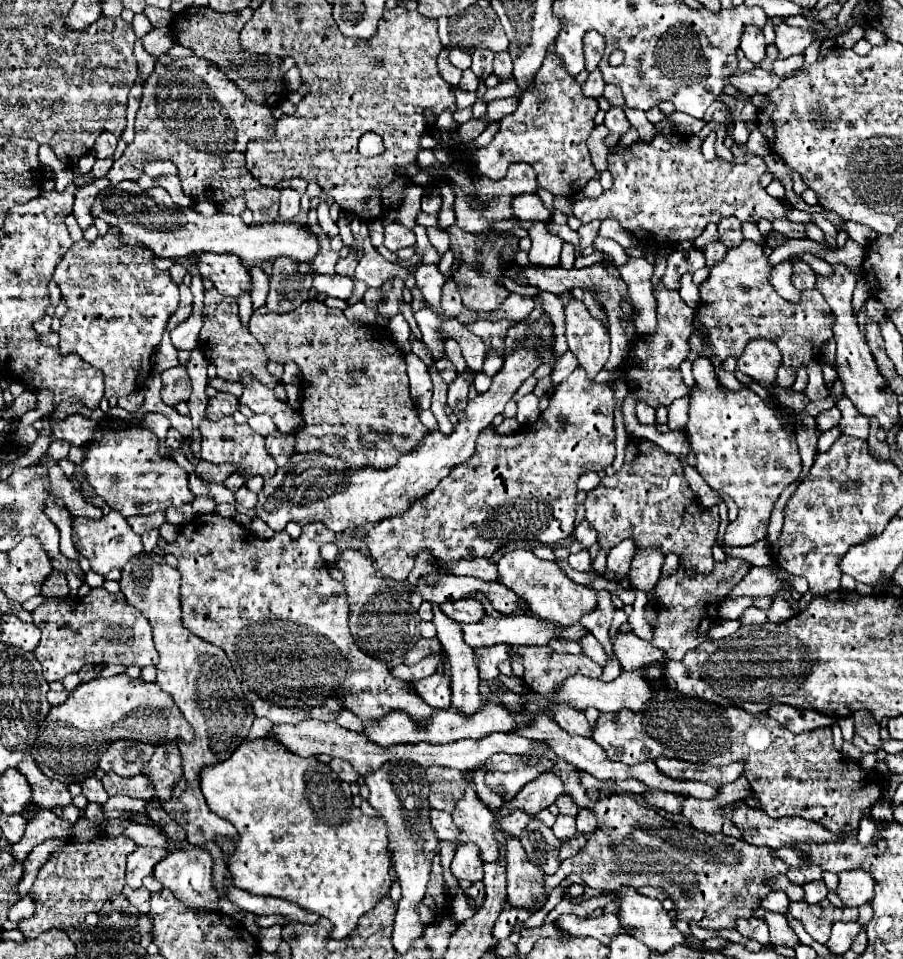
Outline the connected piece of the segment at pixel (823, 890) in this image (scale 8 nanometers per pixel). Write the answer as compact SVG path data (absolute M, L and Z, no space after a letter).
M809 881L809 883L803 883L801 887L805 891L807 903L817 903L817 901L823 901L827 897L827 887L823 881Z

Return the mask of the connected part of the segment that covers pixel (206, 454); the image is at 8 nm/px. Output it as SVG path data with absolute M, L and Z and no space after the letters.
M223 417L221 421L217 423L211 423L211 421L201 421L201 435L203 435L203 441L201 441L201 459L209 461L209 463L233 463L233 465L239 465L241 473L249 479L249 477L255 477L255 475L261 475L261 477L273 477L273 473L277 471L277 465L273 461L273 457L265 451L265 437L255 433L247 423L239 425L235 423L233 417Z

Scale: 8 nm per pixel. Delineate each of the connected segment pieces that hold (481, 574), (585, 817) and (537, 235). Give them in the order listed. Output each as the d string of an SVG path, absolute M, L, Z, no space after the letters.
M479 559L479 561L459 561L459 563L449 563L449 565L441 565L445 569L449 569L453 575L473 575L477 579L485 579L485 581L499 581L497 577L497 565L487 561L487 559Z
M581 809L577 815L577 831L583 835L591 835L597 831L597 819L593 813L589 813L589 809Z
M533 223L527 229L531 237L531 249L529 249L529 263L531 265L549 265L555 267L559 265L559 255L561 255L561 237L549 233L545 223Z

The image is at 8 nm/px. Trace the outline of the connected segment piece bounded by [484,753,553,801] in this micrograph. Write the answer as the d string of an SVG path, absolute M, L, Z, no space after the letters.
M498 753L489 757L484 767L485 783L489 785L489 789L495 791L497 787L501 787L503 791L499 795L503 797L503 801L511 801L523 789L523 785L537 779L543 771L549 771L553 767L553 761L531 759L531 763L525 763L521 756Z

